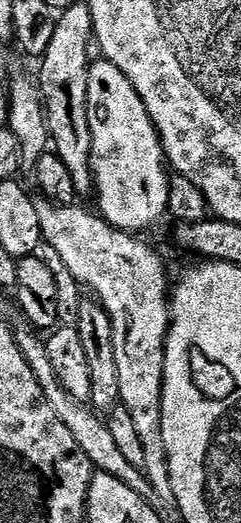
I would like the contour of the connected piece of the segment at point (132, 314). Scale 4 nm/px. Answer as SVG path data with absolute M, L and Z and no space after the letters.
M39 198L35 200L38 221L41 224L43 244L53 246L61 254L61 262L69 266L69 274L90 295L99 300L113 322L113 350L117 350L117 378L121 382L119 404L124 406L133 418L138 437L145 448L145 464L142 468L147 482L151 482L156 494L163 500L172 499L169 458L165 450L165 438L161 432L161 414L163 413L163 375L165 374L165 350L167 349L167 331L171 328L171 301L169 284L167 288L167 264L158 247L150 243L144 248L131 248L137 243L138 235L122 232L114 228L108 220L94 211L86 212L75 208L74 203L56 204L54 200Z

